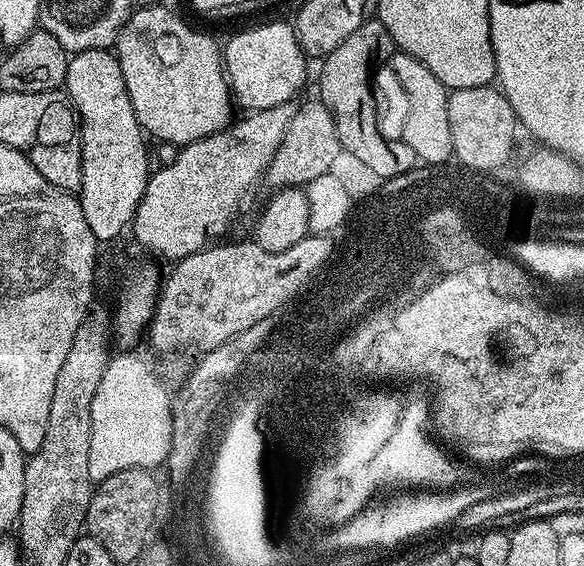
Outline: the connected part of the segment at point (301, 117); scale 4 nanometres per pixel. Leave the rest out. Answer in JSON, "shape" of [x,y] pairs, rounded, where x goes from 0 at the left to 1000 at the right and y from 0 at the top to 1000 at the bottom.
{"shape":[[[534,173],[524,186],[514,189],[502,208],[467,286],[457,297],[455,323],[466,325],[466,334],[503,332],[527,329],[550,309],[565,306],[572,290],[584,277],[584,256],[577,223],[570,216],[570,201],[545,173]]]}

